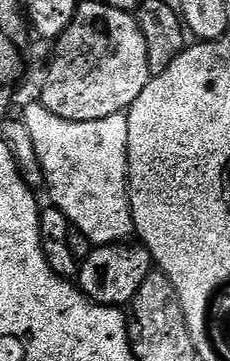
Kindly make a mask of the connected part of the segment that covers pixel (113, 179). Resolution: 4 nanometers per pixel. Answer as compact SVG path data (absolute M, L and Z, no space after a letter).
M35 101L24 109L21 122L33 137L43 166L46 190L51 190L50 202L65 213L72 228L79 231L91 245L122 243L135 235L131 212L131 192L127 185L127 154L129 153L129 121L126 114L110 115L97 121L65 121L57 113L49 113L42 101Z

